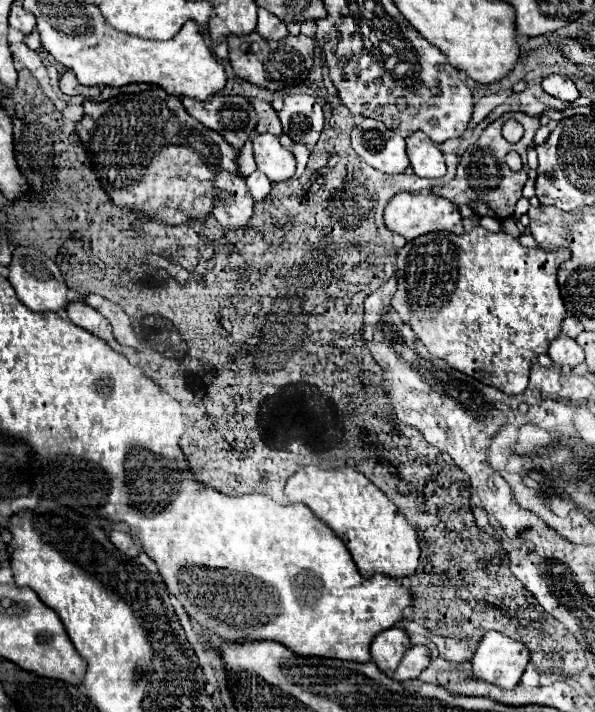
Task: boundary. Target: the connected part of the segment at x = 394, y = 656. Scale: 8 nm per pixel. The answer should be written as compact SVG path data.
M394 626L390 630L384 630L382 634L378 634L370 646L370 654L372 654L372 660L376 662L376 666L384 672L384 674L390 674L392 670L398 668L404 652L410 648L410 638L408 634Z

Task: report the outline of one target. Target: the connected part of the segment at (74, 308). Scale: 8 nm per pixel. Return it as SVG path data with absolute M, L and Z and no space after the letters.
M68 302L66 306L66 316L70 322L74 322L76 326L100 336L102 340L106 340L108 344L114 342L114 336L112 336L112 328L108 324L108 320L96 312L94 308L90 308L88 304L84 302Z

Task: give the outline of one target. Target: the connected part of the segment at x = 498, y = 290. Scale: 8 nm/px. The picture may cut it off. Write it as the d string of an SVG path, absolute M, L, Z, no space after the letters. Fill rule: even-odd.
M474 226L470 232L456 236L430 232L410 240L398 252L398 290L392 306L416 332L432 356L446 360L452 368L480 380L506 394L522 394L528 386L532 360L548 352L554 338L560 336L566 306L558 288L558 268L570 258L568 248L546 252L542 248L524 248L506 232L488 232Z

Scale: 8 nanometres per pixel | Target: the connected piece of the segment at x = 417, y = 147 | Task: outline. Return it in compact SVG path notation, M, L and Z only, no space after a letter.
M414 132L406 138L406 154L416 176L440 178L446 174L446 164L440 148L424 132Z

